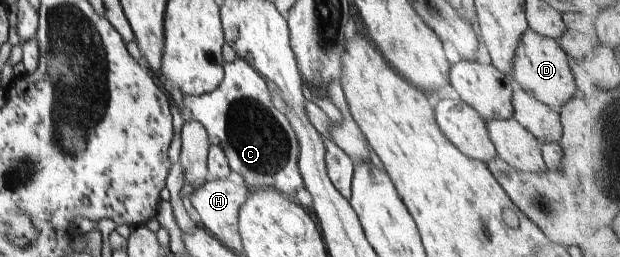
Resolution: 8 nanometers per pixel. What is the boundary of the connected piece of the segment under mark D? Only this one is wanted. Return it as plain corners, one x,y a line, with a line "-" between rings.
529,28
516,47
509,78
514,82
515,87
525,89
540,102
556,109
559,113
566,102
578,92
573,77
574,71
569,67
569,58
559,45
559,41
542,36

